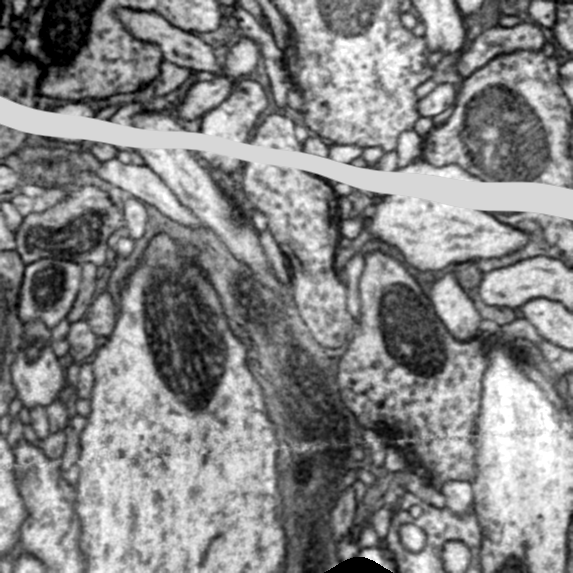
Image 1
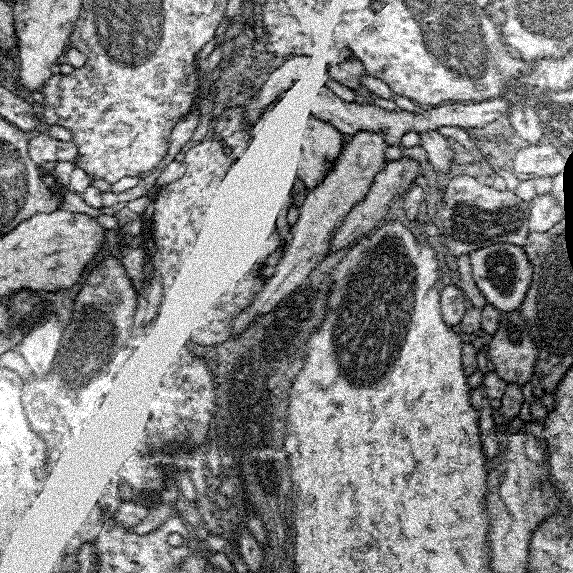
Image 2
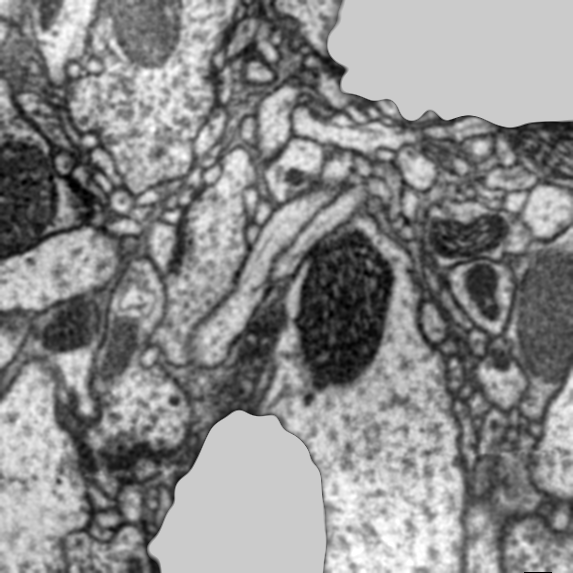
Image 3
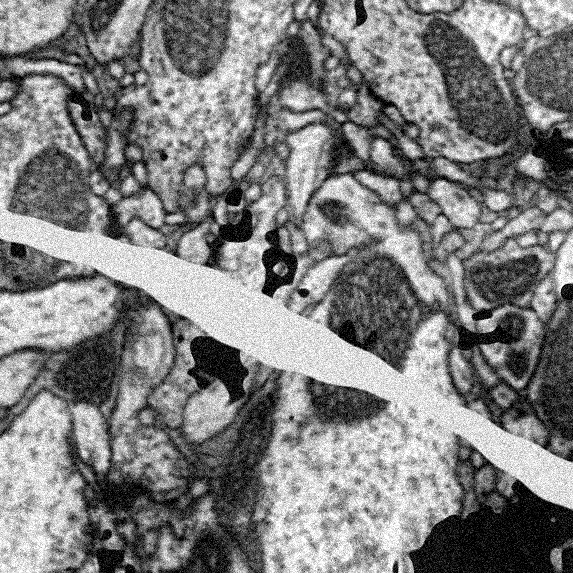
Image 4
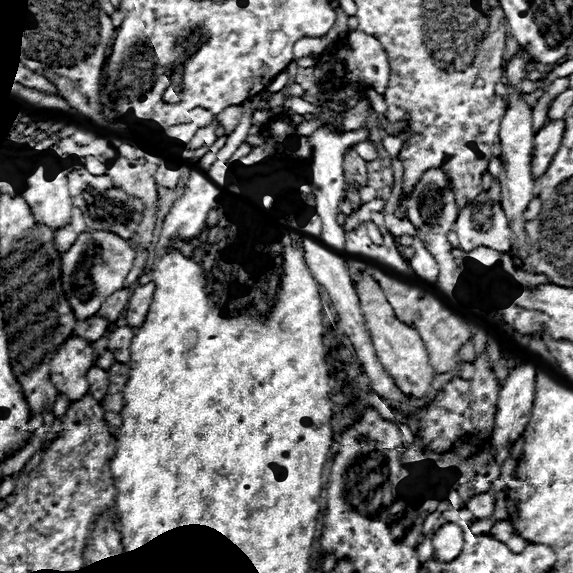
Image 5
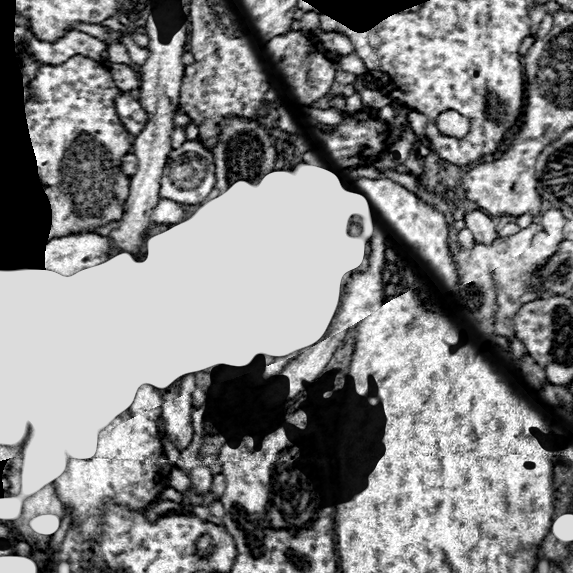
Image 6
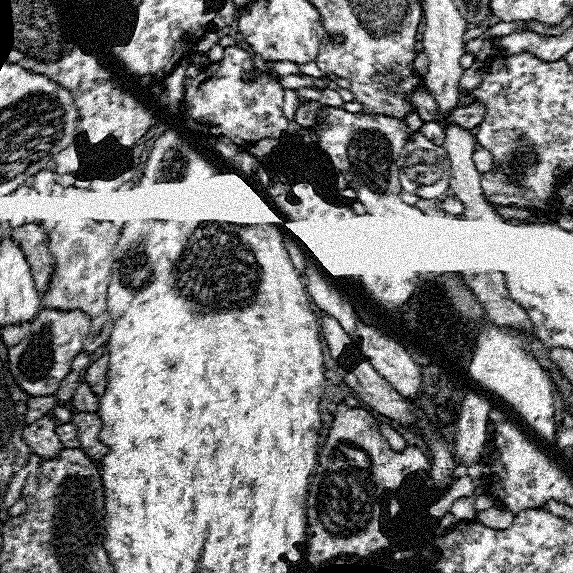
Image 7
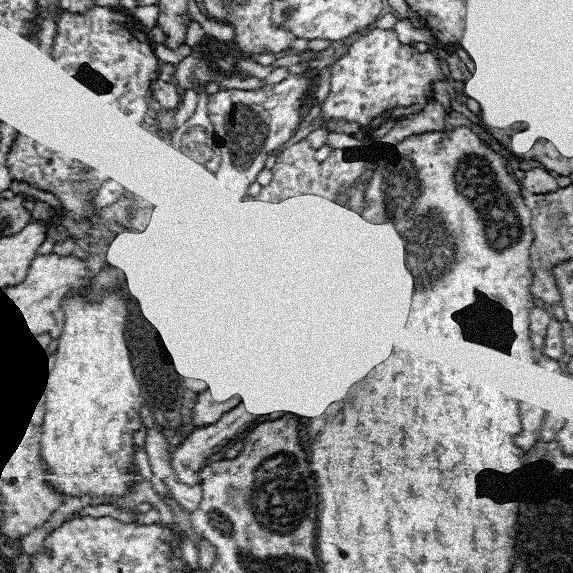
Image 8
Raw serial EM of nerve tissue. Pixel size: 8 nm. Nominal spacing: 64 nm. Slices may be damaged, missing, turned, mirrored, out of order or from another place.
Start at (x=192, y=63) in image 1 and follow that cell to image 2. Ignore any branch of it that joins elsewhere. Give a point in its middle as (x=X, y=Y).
(x=298, y=70)

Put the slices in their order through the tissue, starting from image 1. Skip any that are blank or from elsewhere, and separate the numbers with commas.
1, 2, 3, 4, 5, 6, 7, 8

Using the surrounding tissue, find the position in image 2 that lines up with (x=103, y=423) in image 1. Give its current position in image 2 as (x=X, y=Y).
(x=453, y=403)

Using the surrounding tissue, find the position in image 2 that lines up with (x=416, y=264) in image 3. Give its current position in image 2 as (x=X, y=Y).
(x=445, y=252)

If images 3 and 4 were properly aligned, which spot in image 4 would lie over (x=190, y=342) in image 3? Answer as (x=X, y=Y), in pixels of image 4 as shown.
(x=194, y=407)

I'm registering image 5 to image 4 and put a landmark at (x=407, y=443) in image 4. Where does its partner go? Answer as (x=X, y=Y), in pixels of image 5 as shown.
(x=185, y=356)

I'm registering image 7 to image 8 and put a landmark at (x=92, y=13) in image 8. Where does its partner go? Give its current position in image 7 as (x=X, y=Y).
(x=533, y=52)

